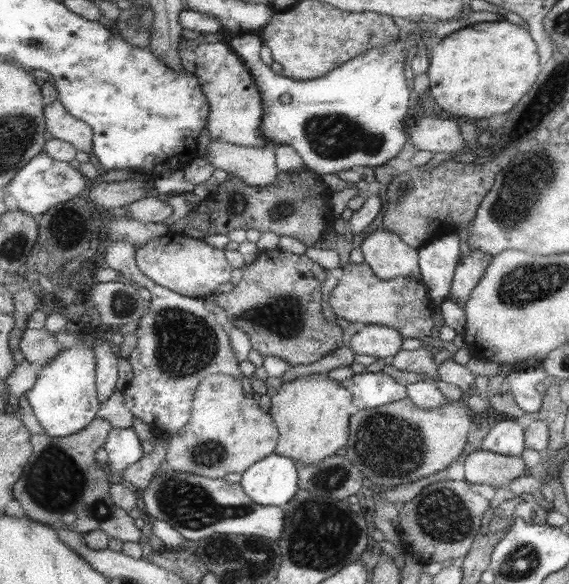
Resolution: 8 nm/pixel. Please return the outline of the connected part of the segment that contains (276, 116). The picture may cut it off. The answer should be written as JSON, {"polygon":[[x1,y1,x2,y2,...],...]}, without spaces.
{"polygon":[[247,33,242,35,228,35,227,43,236,51,237,55,246,63,253,74,257,85,260,87,264,99,264,122,261,131,272,145,285,144,292,147,302,159,304,168,323,176,335,174,338,171,349,169,353,166,383,165,389,158,397,155,407,137,404,132,403,117,407,113,407,99,409,89,405,83,405,51,419,41,415,38,397,38,391,43,365,50,363,53,352,57,339,67,328,71,327,74,315,79,294,80,283,73,279,75,271,70,269,65,261,61,259,53,264,41,262,33]]}

